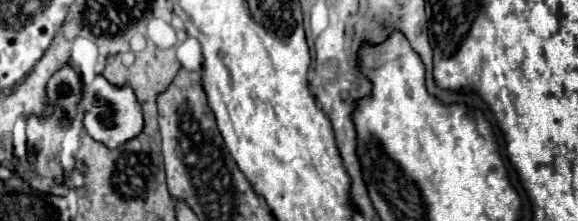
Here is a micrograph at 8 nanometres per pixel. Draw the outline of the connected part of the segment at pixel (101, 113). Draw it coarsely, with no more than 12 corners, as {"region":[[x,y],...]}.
{"region":[[94,77],[82,95],[88,135],[110,149],[142,131],[130,87]]}

